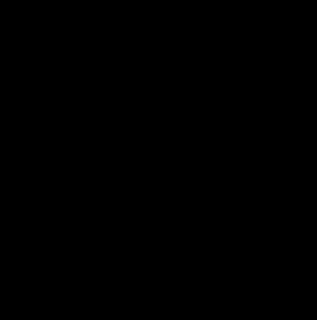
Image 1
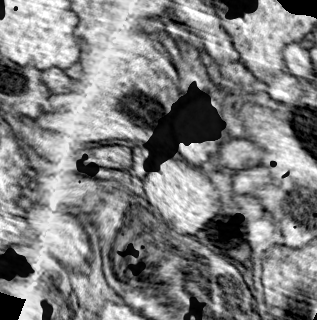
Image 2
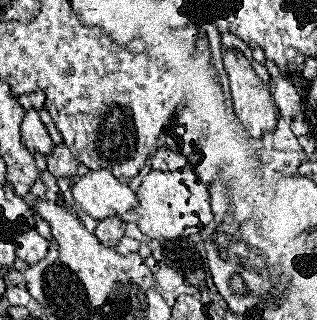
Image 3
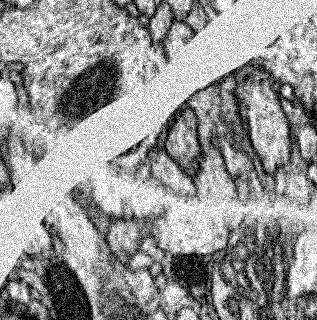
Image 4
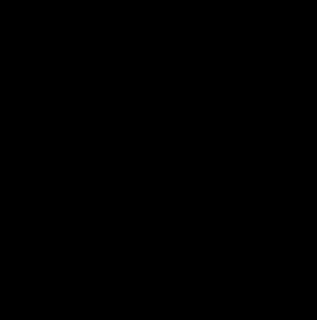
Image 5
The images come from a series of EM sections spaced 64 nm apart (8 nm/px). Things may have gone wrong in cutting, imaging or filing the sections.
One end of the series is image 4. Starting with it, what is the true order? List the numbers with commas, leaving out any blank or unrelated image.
4, 3, 2

